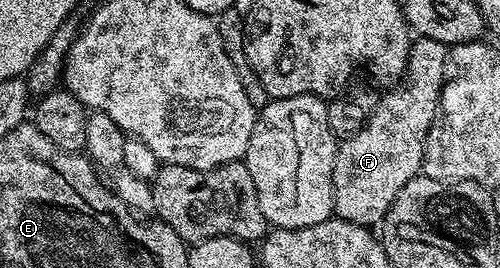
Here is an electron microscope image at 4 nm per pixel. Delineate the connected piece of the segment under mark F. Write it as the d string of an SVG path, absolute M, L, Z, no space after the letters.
M418 38L410 46L409 63L399 85L386 90L389 92L376 100L369 120L338 146L333 157L333 210L336 218L362 225L377 225L384 219L399 189L421 171L425 136L438 118L441 84L446 78L446 44Z

